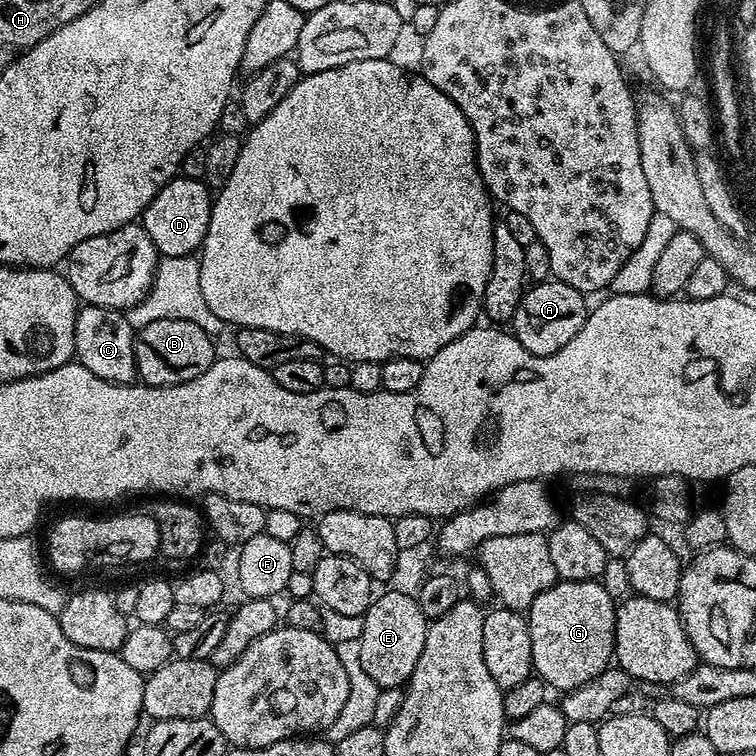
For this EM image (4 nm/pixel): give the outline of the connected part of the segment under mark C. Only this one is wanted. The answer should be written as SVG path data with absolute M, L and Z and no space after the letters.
M83 305L75 320L75 359L92 374L111 384L131 384L137 379L135 360L136 330L129 324L127 315L117 308Z

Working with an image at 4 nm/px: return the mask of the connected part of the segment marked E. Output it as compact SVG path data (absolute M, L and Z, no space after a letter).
M404 592L379 593L363 618L360 661L364 671L381 689L403 687L420 660L429 627L429 621L416 598L411 593L408 595Z

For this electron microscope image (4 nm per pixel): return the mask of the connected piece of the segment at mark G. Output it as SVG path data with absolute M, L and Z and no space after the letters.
M557 581L529 606L526 617L533 671L550 686L567 692L609 668L615 655L616 602L599 581Z

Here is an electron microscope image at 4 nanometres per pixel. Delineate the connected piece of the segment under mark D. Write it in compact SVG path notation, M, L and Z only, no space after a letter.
M178 174L154 196L141 216L140 223L152 238L159 255L188 256L203 247L206 230L209 229L212 201L211 191L203 180L183 174Z

